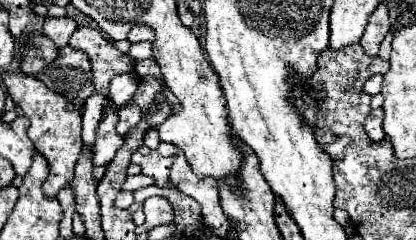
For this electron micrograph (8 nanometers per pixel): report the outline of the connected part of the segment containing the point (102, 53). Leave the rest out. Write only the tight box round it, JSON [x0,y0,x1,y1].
[69,26,135,104]

